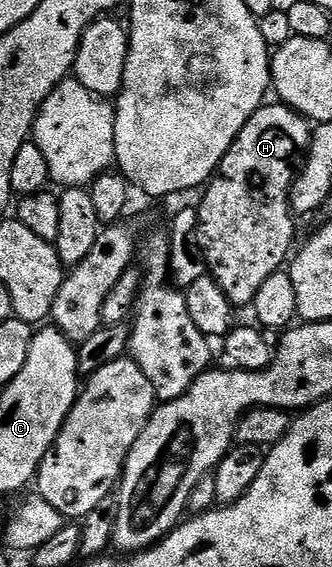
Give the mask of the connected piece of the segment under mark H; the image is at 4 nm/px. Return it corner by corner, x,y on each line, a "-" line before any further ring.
267,102
256,113
252,113
244,129
240,129
236,141
201,192
202,204
197,204
196,207
200,249
204,253
208,274
216,281
216,285
220,285
226,300
236,309
249,308
260,285
264,285
264,281
268,281
272,273
283,270
295,250
296,216
290,209
290,186
294,183
295,174
306,152
310,150
311,130
310,120
285,103

